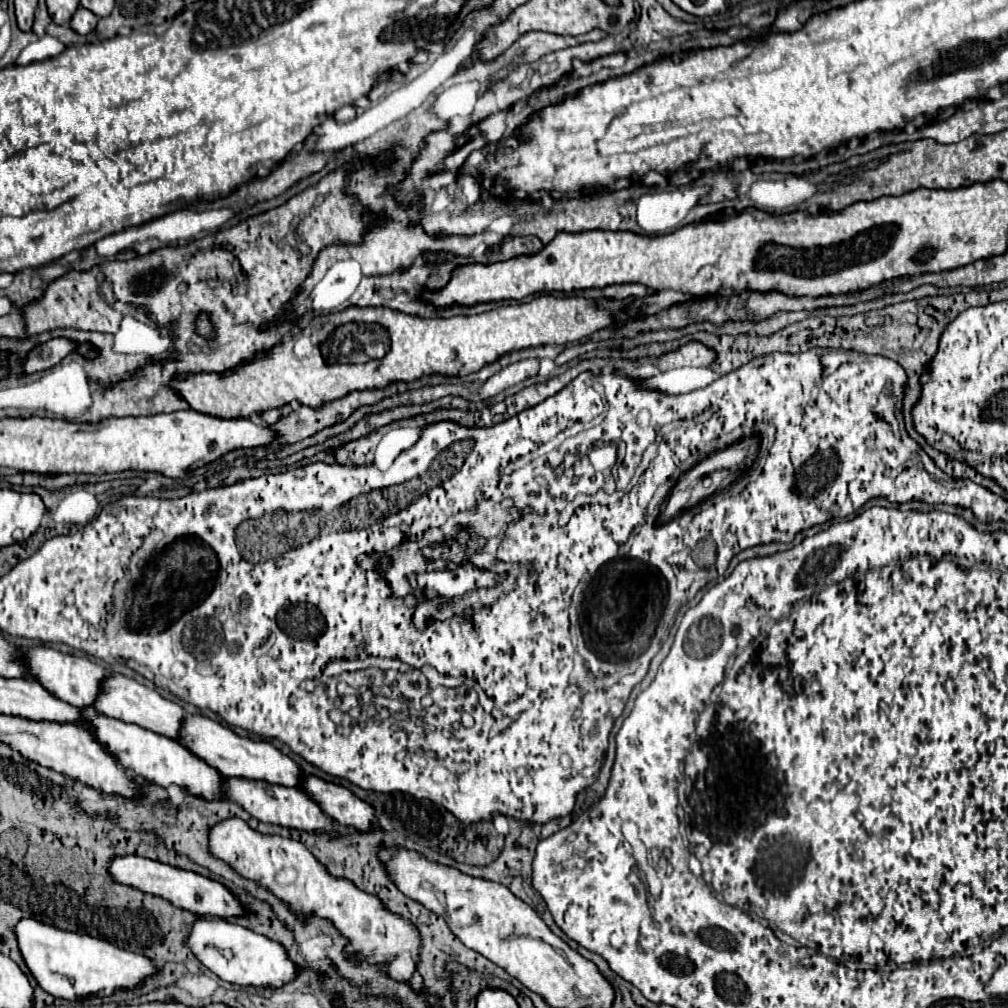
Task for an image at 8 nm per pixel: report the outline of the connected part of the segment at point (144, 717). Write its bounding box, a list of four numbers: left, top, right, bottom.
[95,673,185,739]

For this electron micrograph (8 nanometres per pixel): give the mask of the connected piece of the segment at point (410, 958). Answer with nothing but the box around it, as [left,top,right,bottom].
[207,817,423,991]

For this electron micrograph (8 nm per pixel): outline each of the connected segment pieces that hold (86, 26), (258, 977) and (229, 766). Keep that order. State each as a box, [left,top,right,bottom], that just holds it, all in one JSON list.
[[71,7,99,35],[185,917,297,987],[175,715,301,787]]

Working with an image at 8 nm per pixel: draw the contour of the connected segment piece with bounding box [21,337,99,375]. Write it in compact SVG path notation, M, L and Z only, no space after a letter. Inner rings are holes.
M55 337L55 339L49 339L47 343L41 343L29 351L25 365L21 369L21 375L47 371L53 365L61 363L67 355L73 355L73 353L77 353L85 359L97 359L99 357L99 349L95 349L89 343L77 343L77 341L71 341L65 337Z

